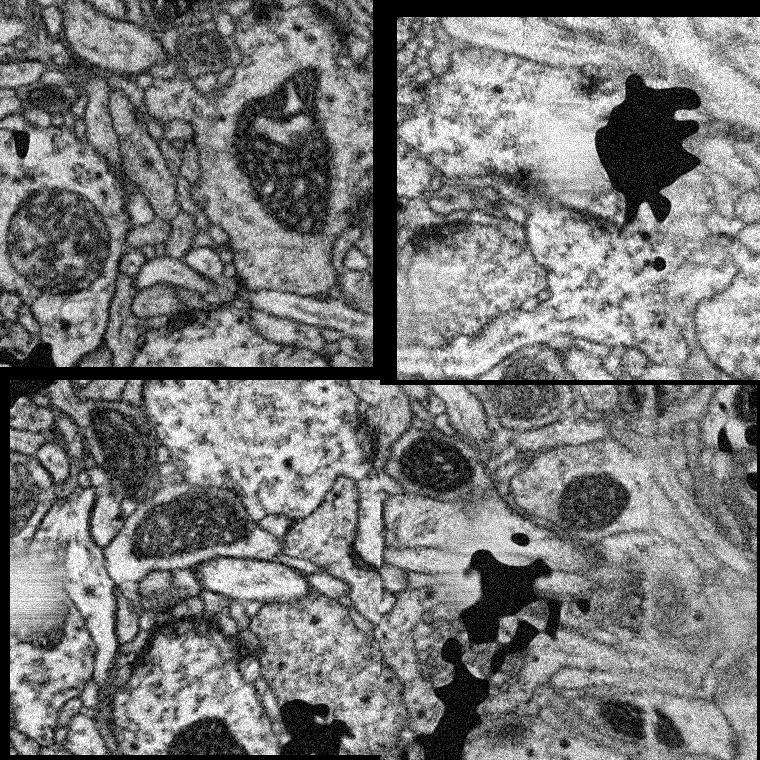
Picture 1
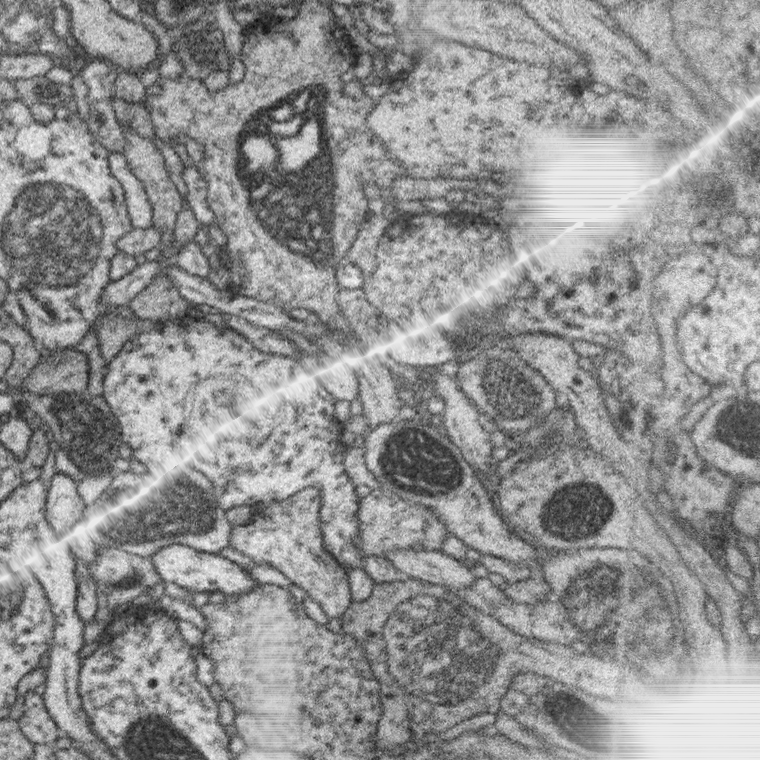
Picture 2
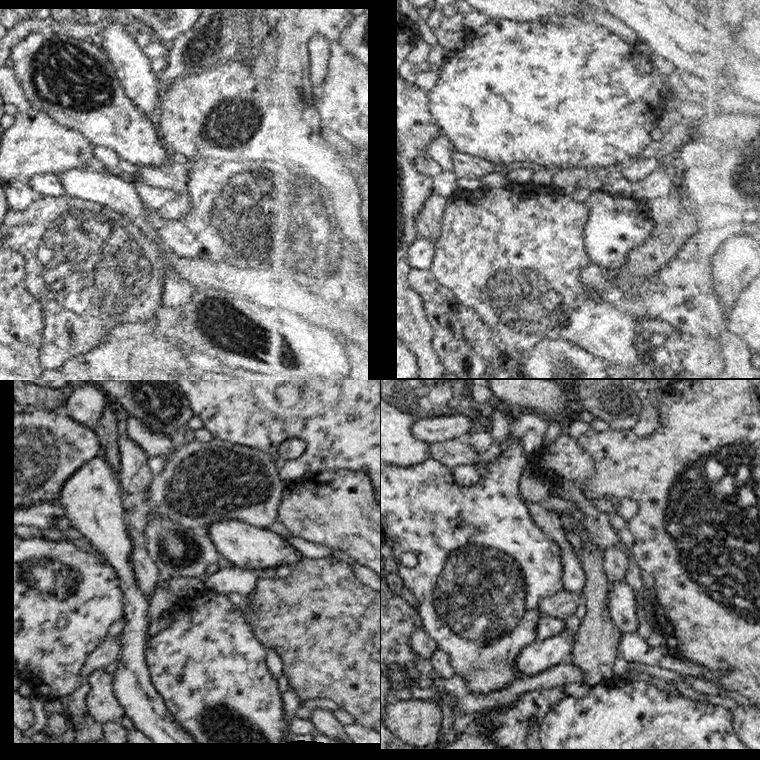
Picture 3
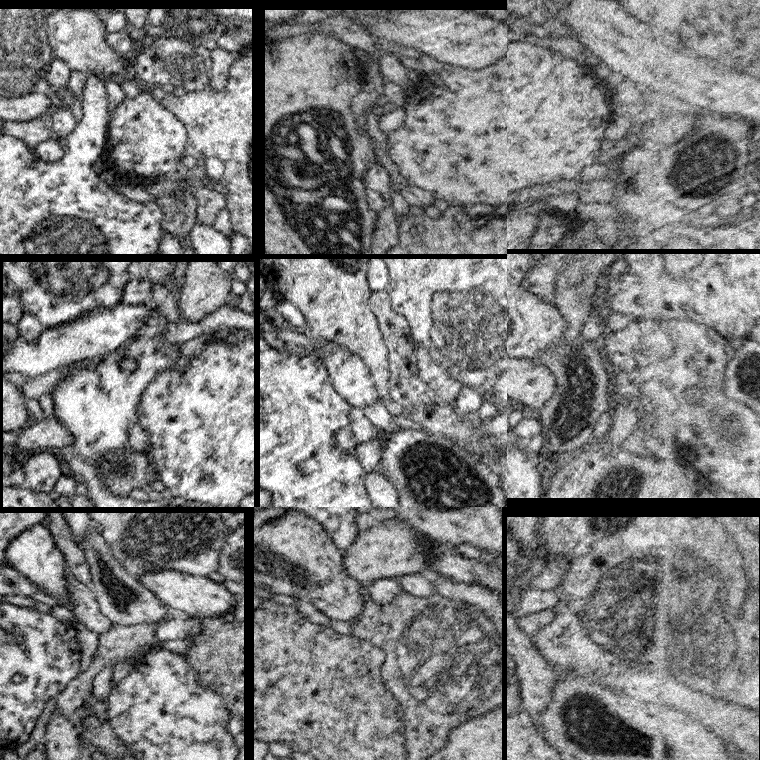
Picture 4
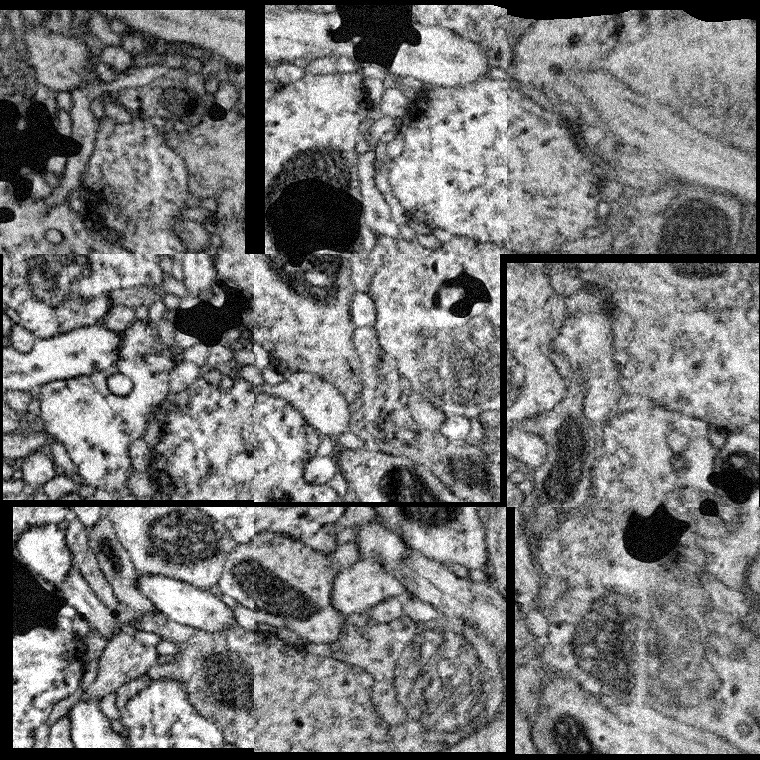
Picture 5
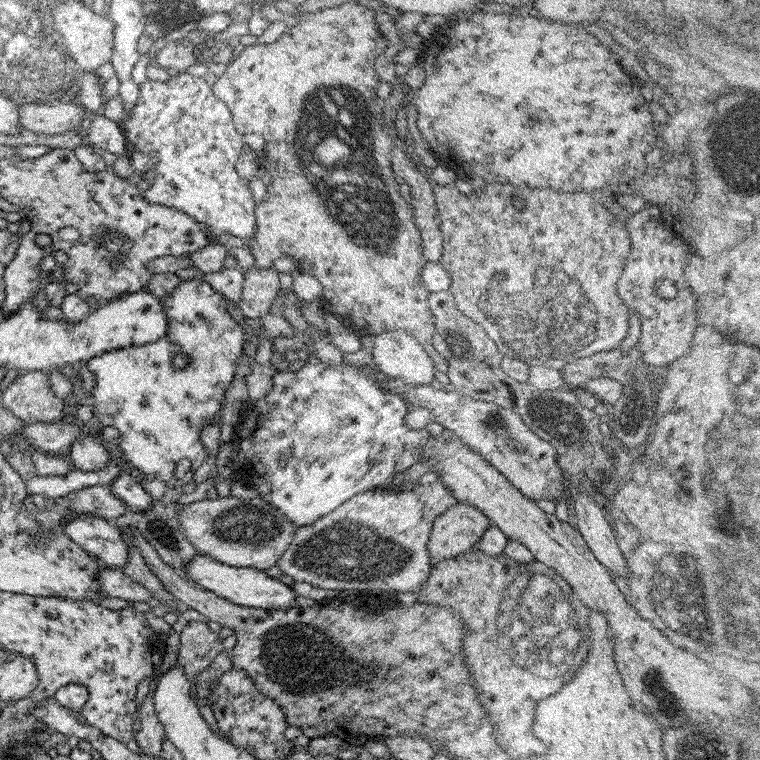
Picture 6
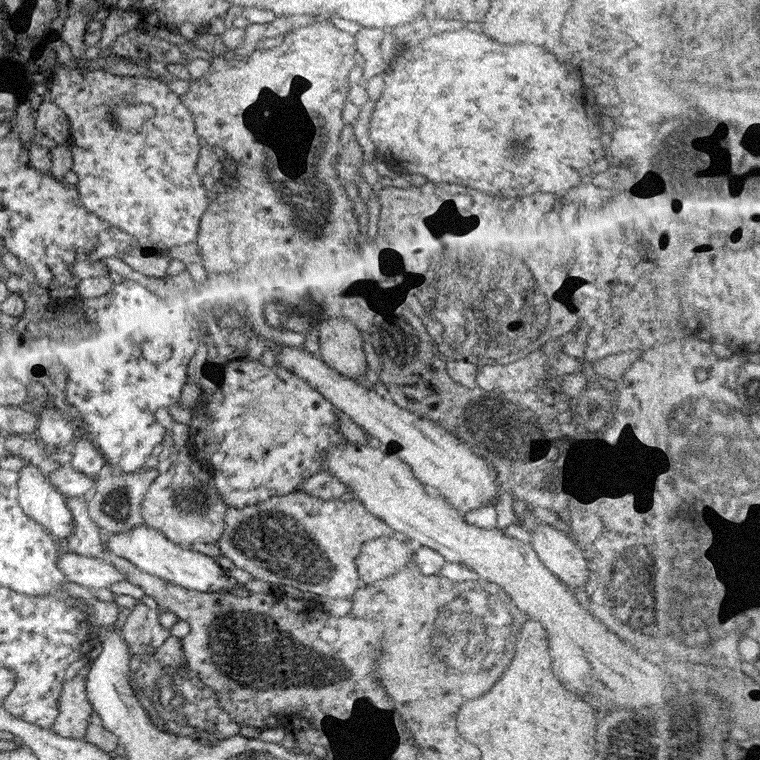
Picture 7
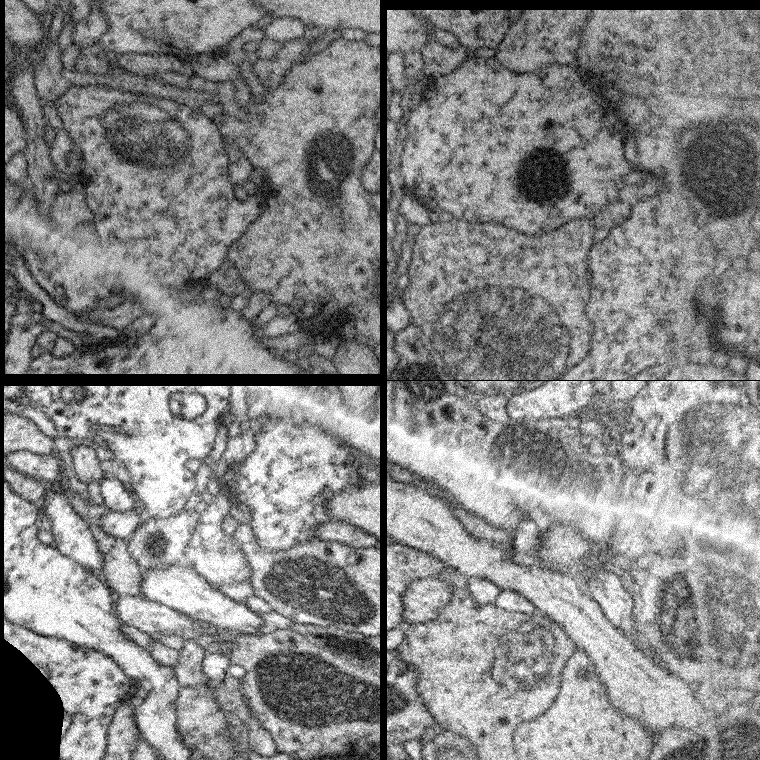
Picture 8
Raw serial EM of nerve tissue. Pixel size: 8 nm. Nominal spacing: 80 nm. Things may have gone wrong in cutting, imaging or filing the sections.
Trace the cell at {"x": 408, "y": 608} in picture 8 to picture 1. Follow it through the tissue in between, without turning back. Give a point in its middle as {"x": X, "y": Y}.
{"x": 410, "y": 521}

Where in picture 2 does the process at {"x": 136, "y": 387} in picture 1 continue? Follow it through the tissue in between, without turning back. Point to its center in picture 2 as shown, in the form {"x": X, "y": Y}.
{"x": 113, "y": 333}

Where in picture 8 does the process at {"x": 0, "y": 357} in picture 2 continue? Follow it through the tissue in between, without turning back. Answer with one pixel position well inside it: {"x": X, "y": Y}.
{"x": 9, "y": 434}

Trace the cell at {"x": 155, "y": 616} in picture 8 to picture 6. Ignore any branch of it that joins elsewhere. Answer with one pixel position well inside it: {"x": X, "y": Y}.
{"x": 112, "y": 583}

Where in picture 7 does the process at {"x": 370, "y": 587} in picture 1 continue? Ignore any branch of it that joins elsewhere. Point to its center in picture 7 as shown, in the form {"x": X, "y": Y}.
{"x": 293, "y": 540}

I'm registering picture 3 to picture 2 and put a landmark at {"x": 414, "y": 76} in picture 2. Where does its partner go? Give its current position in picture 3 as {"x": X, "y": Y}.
{"x": 473, "y": 54}

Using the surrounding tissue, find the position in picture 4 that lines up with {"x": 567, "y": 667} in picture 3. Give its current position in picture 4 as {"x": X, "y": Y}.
{"x": 162, "y": 327}

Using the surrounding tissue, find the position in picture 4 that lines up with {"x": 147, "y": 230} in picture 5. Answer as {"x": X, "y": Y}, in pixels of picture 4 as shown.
{"x": 160, "y": 188}

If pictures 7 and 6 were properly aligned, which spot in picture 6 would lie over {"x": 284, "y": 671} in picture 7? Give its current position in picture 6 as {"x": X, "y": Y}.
{"x": 334, "y": 675}

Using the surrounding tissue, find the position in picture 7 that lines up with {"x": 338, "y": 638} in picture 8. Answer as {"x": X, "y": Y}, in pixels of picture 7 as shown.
{"x": 292, "y": 596}

